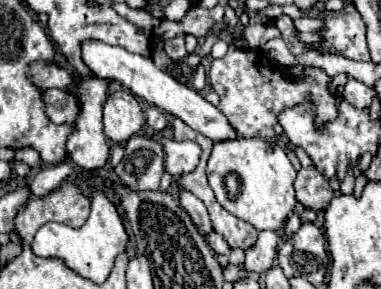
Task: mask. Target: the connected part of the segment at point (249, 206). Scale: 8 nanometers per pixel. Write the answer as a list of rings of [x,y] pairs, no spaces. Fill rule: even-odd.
[[[232,138],[214,142],[206,166],[208,184],[216,200],[236,218],[250,222],[256,230],[282,230],[288,214],[296,206],[294,178],[296,170],[280,144],[264,138]]]

